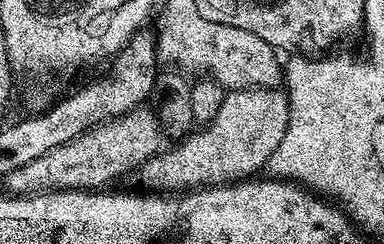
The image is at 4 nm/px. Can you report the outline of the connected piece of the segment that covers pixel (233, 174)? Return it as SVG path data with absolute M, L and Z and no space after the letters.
M281 88L231 89L214 120L175 144L171 153L160 151L137 169L139 186L146 191L189 191L253 178L269 166L272 151L288 131L289 118L290 99Z

